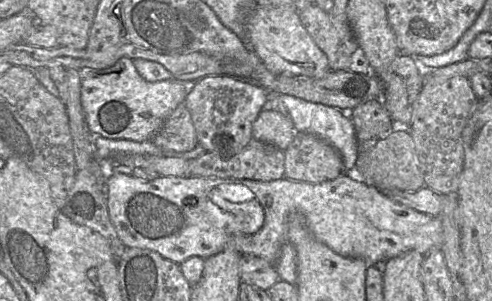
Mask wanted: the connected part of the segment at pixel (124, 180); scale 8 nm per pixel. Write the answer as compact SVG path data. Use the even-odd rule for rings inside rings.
M113 174L107 179L107 205L110 220L126 247L157 252L178 265L192 256L206 259L225 249L235 250L240 255L257 256L274 265L282 245L288 243L288 219L293 212L300 212L315 239L337 254L362 258L381 268L386 261L408 251L427 255L430 251L441 248L443 241L439 216L431 216L401 205L354 174L343 174L320 183L305 183L288 178L260 182L199 176L159 176L152 181L143 181L132 175Z

